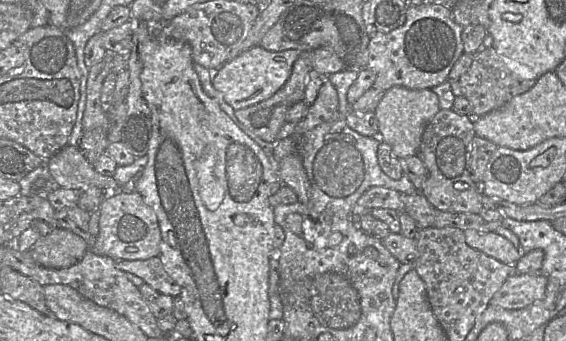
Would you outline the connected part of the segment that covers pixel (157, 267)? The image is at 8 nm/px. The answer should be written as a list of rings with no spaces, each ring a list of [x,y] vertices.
[[[160,256],[147,260],[120,260],[116,267],[123,272],[141,278],[157,292],[173,298],[180,298],[181,289],[165,271]]]

